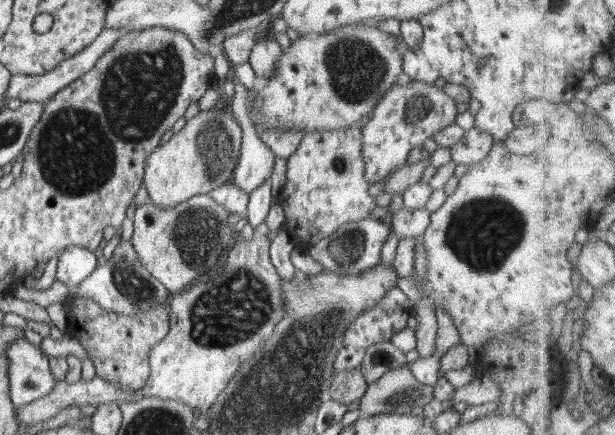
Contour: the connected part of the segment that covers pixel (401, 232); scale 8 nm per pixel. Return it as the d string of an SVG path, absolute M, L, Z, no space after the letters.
M402 208L392 216L391 227L398 239L415 239L422 236L430 225L431 212L426 208Z

